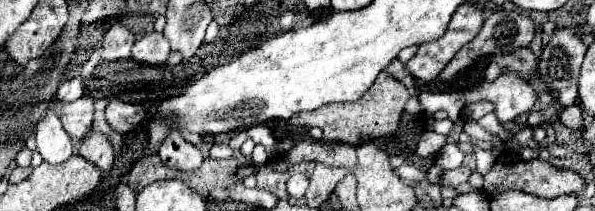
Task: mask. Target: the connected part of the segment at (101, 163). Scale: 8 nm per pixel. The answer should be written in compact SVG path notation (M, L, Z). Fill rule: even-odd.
M91 129L89 137L85 137L85 141L79 141L79 153L87 161L95 163L103 173L107 173L111 169L113 159L115 159L115 149L113 149L109 137L95 129Z

